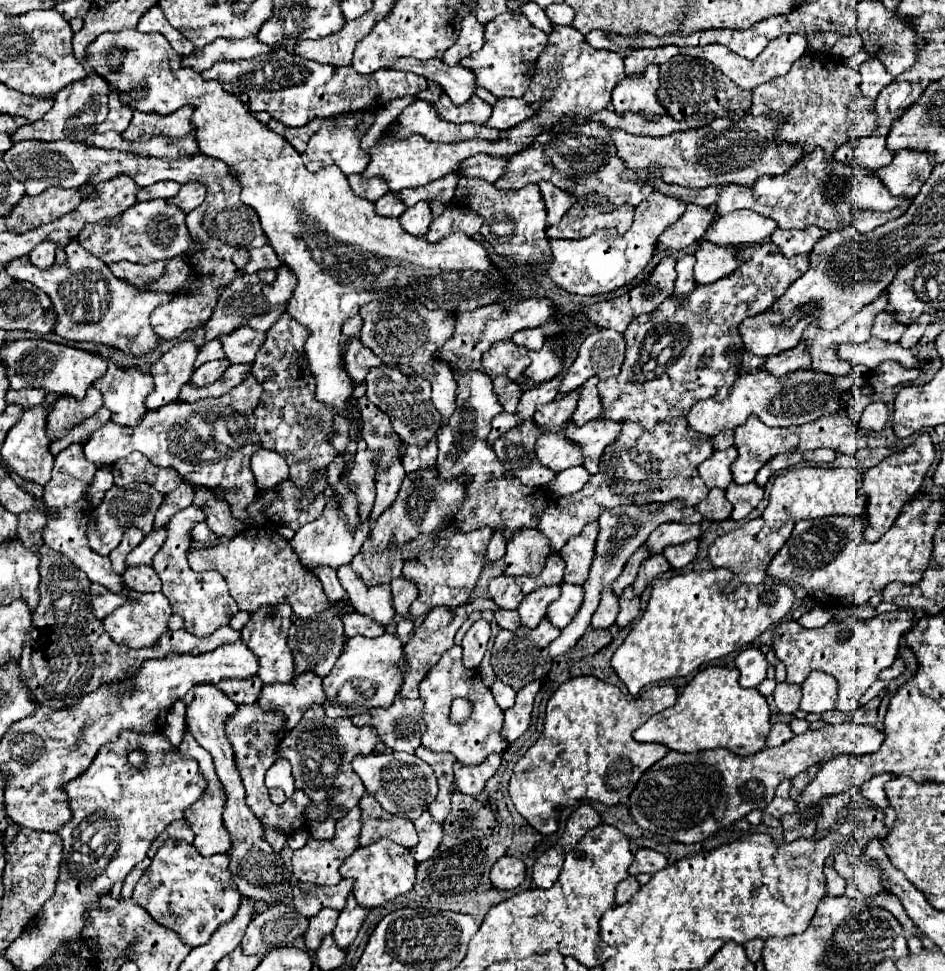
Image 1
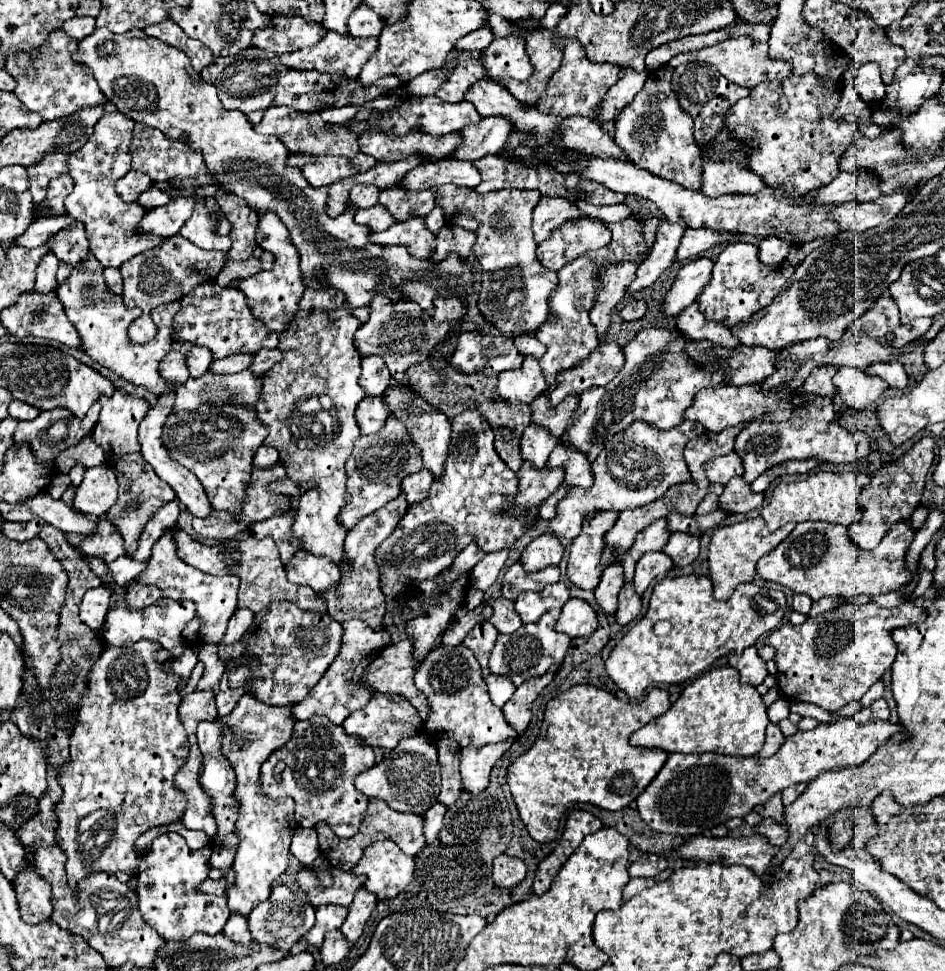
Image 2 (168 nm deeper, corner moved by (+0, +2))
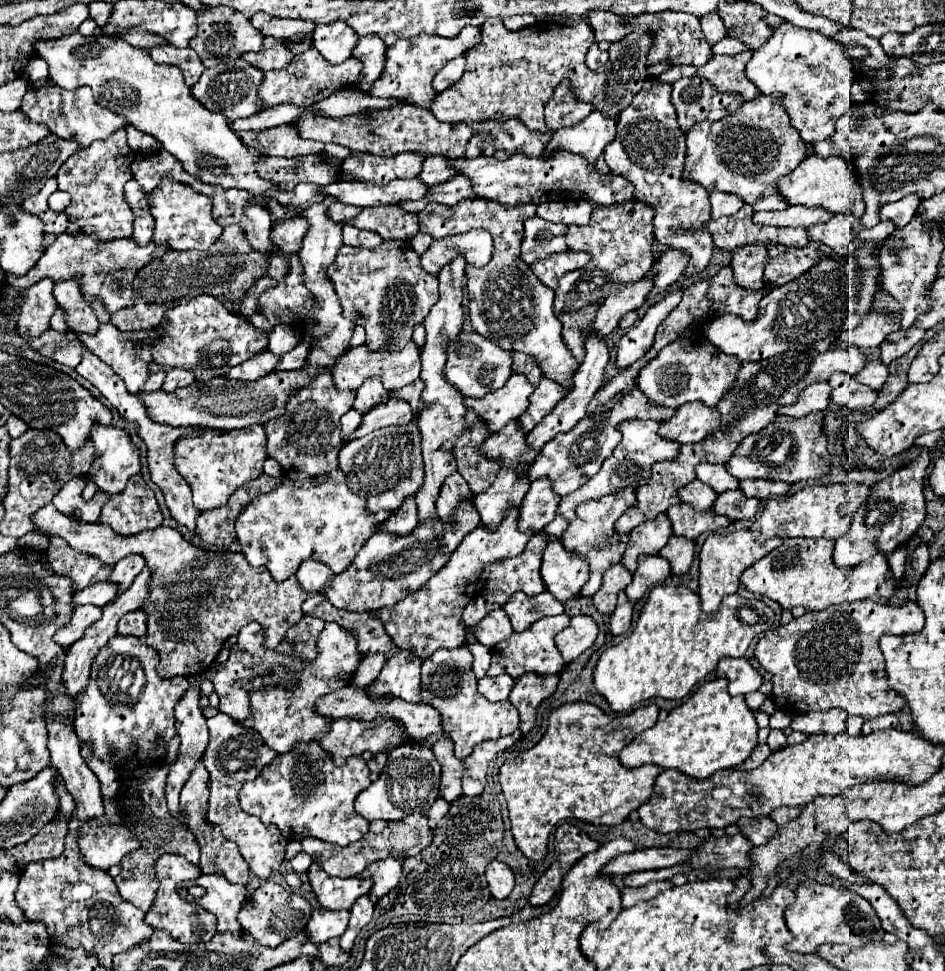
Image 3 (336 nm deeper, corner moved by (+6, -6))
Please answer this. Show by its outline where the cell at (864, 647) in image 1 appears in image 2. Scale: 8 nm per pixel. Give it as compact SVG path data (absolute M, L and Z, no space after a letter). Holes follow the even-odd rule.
M844 603L816 619L808 617L798 627L784 623L768 637L768 645L776 649L778 687L788 701L808 701L832 713L840 711L846 703L860 699L894 663L898 649L892 641L892 629L924 619L926 609L914 603L902 603L892 609L882 609L874 603Z

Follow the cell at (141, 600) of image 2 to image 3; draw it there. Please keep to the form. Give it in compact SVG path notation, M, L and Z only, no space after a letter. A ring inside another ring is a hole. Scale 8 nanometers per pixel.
M140 609L130 611L118 623L118 633L120 635L132 635L132 637L144 637L144 633L146 633L146 615Z

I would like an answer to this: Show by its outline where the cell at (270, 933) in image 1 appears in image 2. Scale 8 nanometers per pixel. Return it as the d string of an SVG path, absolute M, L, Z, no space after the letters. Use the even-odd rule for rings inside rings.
M286 885L274 887L268 901L256 905L252 913L248 915L248 931L252 933L252 941L260 945L268 945L274 949L292 949L308 929L314 927L314 907L308 905L304 897L290 891Z

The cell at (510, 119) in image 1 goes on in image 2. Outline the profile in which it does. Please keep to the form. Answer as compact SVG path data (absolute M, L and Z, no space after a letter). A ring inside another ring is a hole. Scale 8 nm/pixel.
M484 117L476 125L468 125L468 129L462 129L464 143L452 153L454 159L482 159L484 155L498 153L506 139L508 133L512 131L510 121L506 117Z

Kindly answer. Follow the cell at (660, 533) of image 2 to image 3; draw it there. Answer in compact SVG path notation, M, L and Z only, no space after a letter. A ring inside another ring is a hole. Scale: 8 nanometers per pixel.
M666 513L658 515L650 523L638 525L638 529L634 529L630 533L622 563L632 573L634 571L634 563L636 563L636 559L640 555L658 555L660 549L668 543L670 537L672 537L672 523L670 523Z

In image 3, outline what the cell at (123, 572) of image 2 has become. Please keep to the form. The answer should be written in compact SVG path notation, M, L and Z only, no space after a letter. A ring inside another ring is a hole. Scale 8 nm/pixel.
M98 583L98 585L90 585L90 589L82 589L78 593L72 595L72 607L78 605L96 605L96 607L104 607L108 601L112 601L116 589L110 583Z

